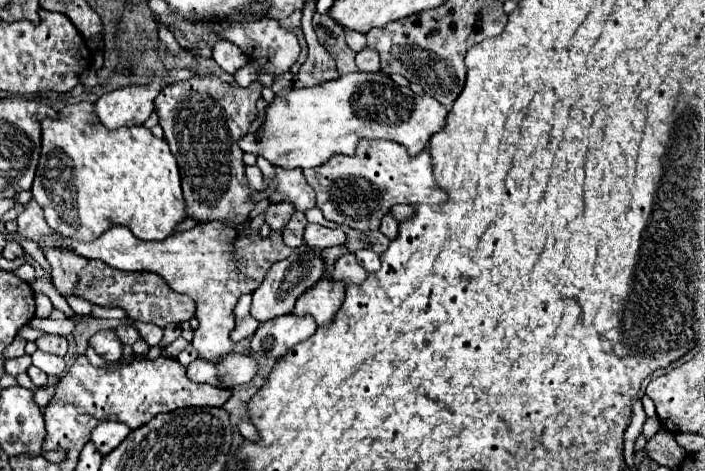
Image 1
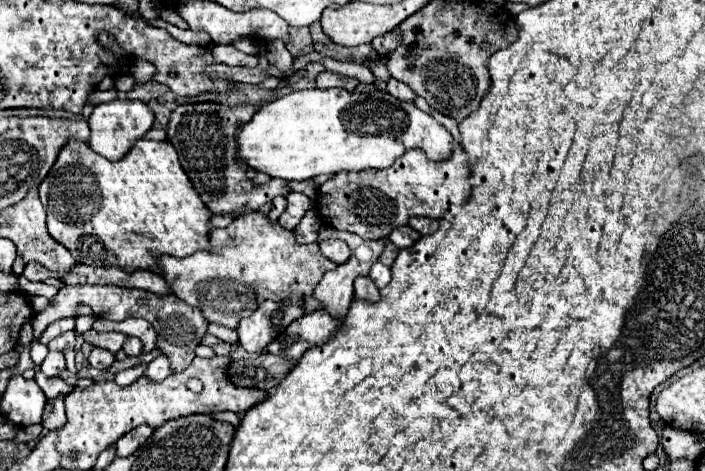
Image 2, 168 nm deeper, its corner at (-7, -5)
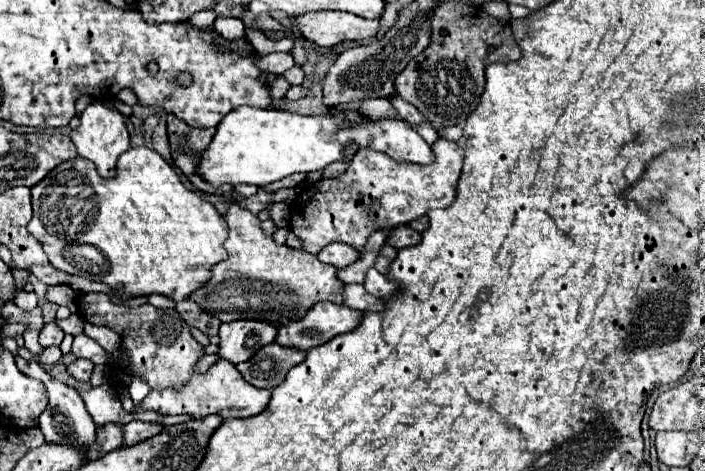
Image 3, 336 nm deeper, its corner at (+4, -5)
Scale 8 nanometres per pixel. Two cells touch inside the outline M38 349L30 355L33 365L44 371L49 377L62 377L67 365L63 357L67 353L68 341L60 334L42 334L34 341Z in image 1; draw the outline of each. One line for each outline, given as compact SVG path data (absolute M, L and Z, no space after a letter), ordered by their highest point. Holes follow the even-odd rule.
M42 334L37 338L37 341L34 341L40 351L47 353L54 353L58 355L58 357L65 357L65 353L67 353L68 349L68 341L65 336L60 334Z
M39 348L30 356L33 365L44 371L49 377L62 377L66 374L67 365L62 357L58 357L54 353L40 351Z

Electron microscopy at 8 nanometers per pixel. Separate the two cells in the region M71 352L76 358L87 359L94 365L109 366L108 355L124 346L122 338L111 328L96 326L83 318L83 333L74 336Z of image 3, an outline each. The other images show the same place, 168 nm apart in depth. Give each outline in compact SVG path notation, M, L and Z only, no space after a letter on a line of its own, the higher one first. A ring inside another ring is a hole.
M83 318L83 333L89 336L89 339L95 340L107 355L113 354L113 352L124 346L122 338L116 332L113 332L111 328L96 326L89 319Z
M84 333L74 337L75 340L73 340L71 352L76 358L90 360L94 365L109 366L107 353L95 340L89 339L89 336Z

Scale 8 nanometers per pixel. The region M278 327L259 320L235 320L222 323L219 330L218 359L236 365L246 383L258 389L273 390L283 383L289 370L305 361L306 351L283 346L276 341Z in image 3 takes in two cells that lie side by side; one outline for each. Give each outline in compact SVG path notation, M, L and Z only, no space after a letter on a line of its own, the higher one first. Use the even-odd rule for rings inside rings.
M256 319L222 323L217 357L234 365L245 363L263 346L276 341L277 333L278 327Z
M277 341L267 344L245 363L236 365L246 383L258 389L273 390L283 383L289 370L305 361L306 351L283 346Z

